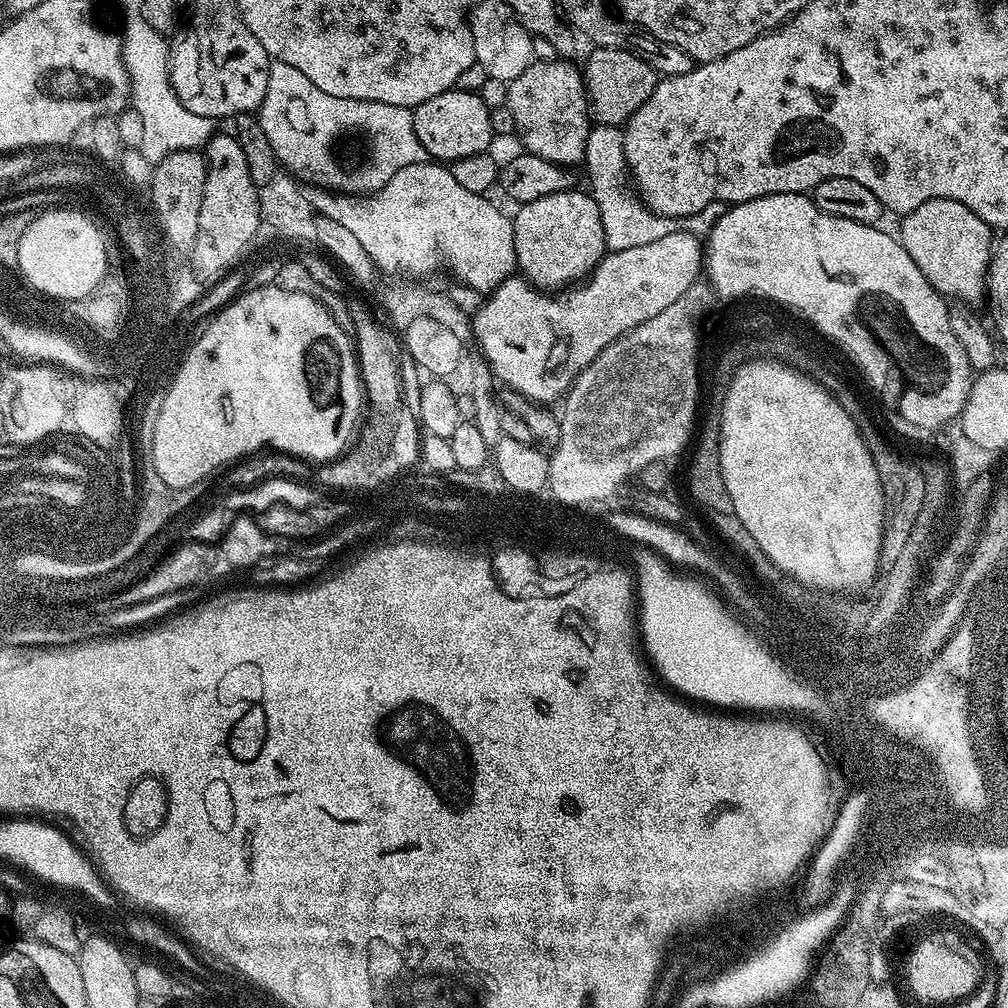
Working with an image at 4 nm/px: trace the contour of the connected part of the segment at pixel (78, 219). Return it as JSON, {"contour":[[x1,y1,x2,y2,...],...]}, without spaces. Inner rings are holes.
{"contour":[[68,206,53,207,32,218,32,232,22,236,23,243,18,247,20,257,14,262,25,276,27,286,55,290,52,300,56,302,75,302,89,296,102,281,106,263,92,223,83,211]]}

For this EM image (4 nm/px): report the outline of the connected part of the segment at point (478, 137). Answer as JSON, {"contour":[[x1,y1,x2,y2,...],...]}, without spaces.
{"contour":[[453,90,438,94,438,98,430,98,414,109,412,121,418,142,422,142,433,161,451,162,489,151,488,143,494,140,494,133,490,126,490,108,484,105,482,97,474,92]]}

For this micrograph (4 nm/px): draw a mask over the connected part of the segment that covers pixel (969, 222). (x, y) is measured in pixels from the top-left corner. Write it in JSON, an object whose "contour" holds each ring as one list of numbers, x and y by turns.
{"contour":[[934,198,930,202,922,202,918,210,907,213,903,217,898,231,900,245,914,258,918,270,934,286,934,290,939,292,945,298,951,298,953,301,976,306,976,303,983,301,986,296,986,277,988,275,988,263,992,260,992,250,994,247,994,232,989,228,974,210,962,206,962,202,954,202,946,198]]}

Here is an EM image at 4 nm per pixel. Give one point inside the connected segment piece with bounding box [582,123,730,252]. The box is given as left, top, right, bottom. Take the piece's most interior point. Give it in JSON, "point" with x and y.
{"point":[627,222]}

